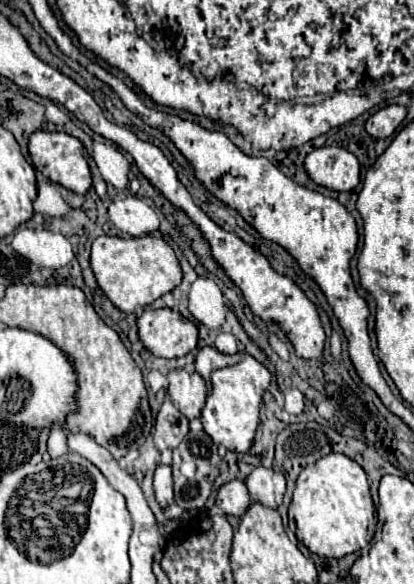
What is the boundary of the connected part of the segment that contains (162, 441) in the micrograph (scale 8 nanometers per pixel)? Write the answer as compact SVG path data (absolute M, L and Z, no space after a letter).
M165 400L155 422L153 440L159 450L165 448L177 448L179 442L189 432L189 420L171 404L171 400Z

